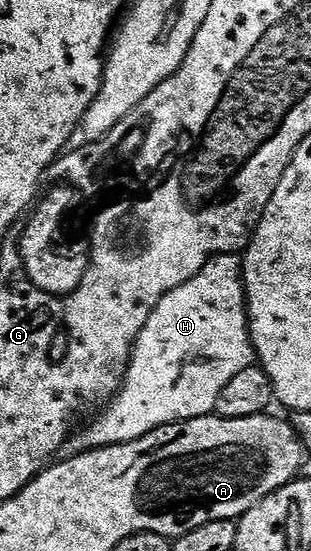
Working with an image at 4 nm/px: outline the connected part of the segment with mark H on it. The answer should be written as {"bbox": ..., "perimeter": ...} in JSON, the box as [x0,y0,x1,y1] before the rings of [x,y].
{"bbox":[54,254,256,461],"perimeter":[[[213,254],[207,259],[205,268],[201,268],[201,272],[197,272],[197,276],[193,276],[193,280],[185,280],[185,284],[173,288],[173,292],[165,295],[157,304],[157,308],[153,308],[149,320],[145,320],[145,328],[141,328],[141,332],[135,341],[135,347],[131,350],[131,361],[127,364],[127,375],[123,378],[123,387],[111,399],[106,409],[102,411],[104,414],[98,418],[97,422],[89,423],[81,431],[79,429],[74,431],[65,440],[64,444],[61,444],[61,448],[55,453],[54,459],[56,461],[72,459],[74,456],[81,455],[85,451],[93,451],[101,447],[132,442],[149,432],[153,432],[157,428],[168,426],[174,422],[184,422],[185,420],[206,418],[214,415],[215,405],[225,388],[225,384],[229,384],[229,380],[233,380],[233,376],[237,376],[237,372],[242,372],[244,368],[256,365],[256,362],[255,345],[251,342],[251,329],[249,328],[249,320],[247,319],[247,293],[243,287],[243,259],[239,254]]]}

